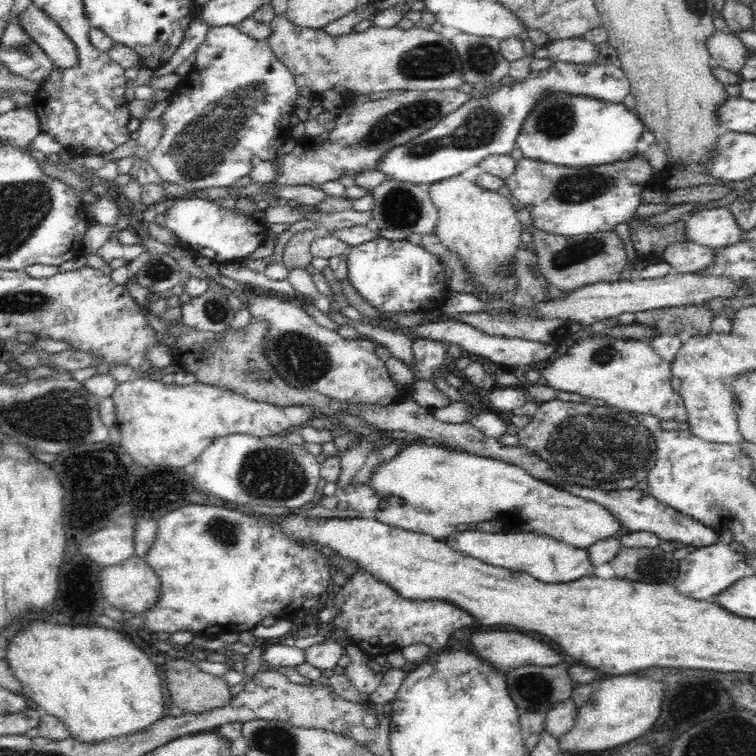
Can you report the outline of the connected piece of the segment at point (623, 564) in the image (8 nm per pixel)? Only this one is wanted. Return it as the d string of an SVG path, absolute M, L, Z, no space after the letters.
M622 547L611 561L611 565L616 572L615 578L658 584L673 582L680 569L680 561L674 557L673 552L665 552L660 547L651 550Z

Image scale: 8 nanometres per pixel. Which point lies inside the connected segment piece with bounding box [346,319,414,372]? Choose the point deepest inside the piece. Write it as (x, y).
(400, 344)

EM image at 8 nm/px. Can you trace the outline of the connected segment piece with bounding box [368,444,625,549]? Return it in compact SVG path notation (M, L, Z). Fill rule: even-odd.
M426 444L408 446L394 459L382 464L373 473L368 486L381 497L381 506L373 516L376 520L410 532L430 535L440 541L445 541L456 531L458 524L478 524L501 517L518 518L519 523L513 527L518 532L542 534L576 548L586 549L599 540L616 537L625 532L620 521L602 504L575 496L566 489L557 488L557 485L536 478L518 466L489 457L474 456L459 449Z

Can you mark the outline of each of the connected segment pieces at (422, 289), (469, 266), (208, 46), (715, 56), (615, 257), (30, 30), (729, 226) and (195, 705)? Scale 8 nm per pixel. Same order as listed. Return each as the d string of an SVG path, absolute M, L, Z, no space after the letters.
M379 237L350 247L346 255L348 281L362 298L382 314L430 311L441 306L451 291L438 257L407 240L386 240Z
M464 175L430 184L428 193L439 212L435 236L448 250L460 256L464 268L471 274L475 290L481 290L488 296L502 296L516 290L518 279L514 269L508 267L509 261L514 260L523 230L514 211L514 201L496 191L480 188Z
M212 26L208 30L206 39L197 46L195 50L196 60L192 69L184 76L184 80L188 80L190 88L181 88L179 85L172 91L170 96L170 105L166 108L165 112L160 116L162 119L162 125L164 125L164 132L162 132L162 138L158 141L153 149L147 154L147 160L152 164L154 170L157 171L160 178L166 183L179 184L187 190L199 191L202 188L226 188L232 186L239 178L244 178L252 172L254 168L254 158L258 160L273 160L276 151L288 139L293 138L291 125L292 118L294 118L294 112L297 105L296 100L299 98L298 88L295 84L294 75L290 72L290 69L278 60L277 56L274 56L274 51L269 47L267 41L257 41L245 33L239 31L236 26Z
M720 30L706 40L706 49L710 52L713 66L725 68L733 73L740 73L745 64L749 49L732 32Z
M529 226L529 232L537 254L537 270L545 276L548 284L562 291L572 292L590 284L616 282L627 272L628 260L624 241L615 231L562 236L541 232L534 226Z
M29 6L19 15L18 21L20 27L24 27L24 33L31 36L54 61L55 68L70 68L77 64L77 51L74 50L73 42L40 8Z
M726 207L704 209L692 214L685 221L685 230L688 240L715 249L736 244L746 239L748 234L739 228L733 213Z
M184 658L170 660L164 664L166 670L166 686L173 704L184 710L184 713L202 715L214 712L216 708L222 708L232 700L230 687L223 677L206 673L198 667L194 659L188 661Z

